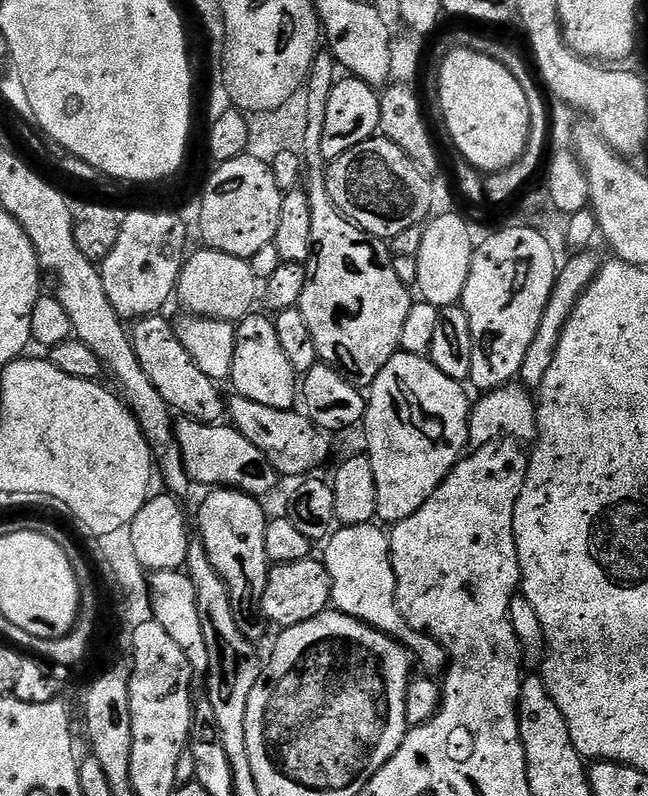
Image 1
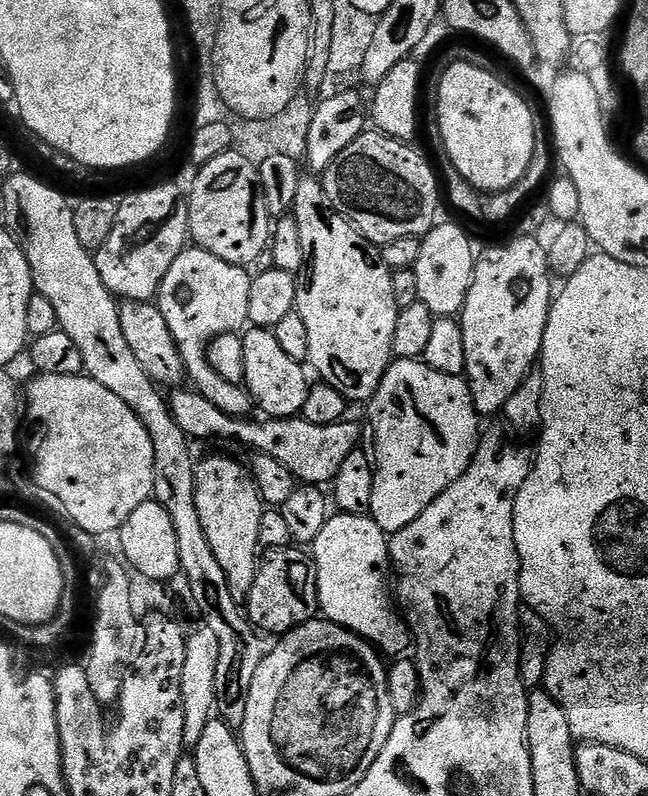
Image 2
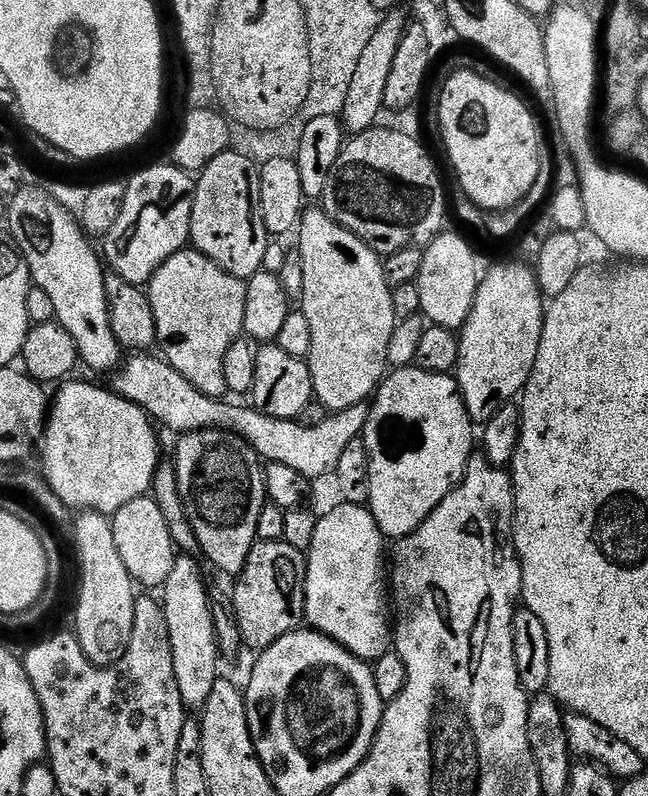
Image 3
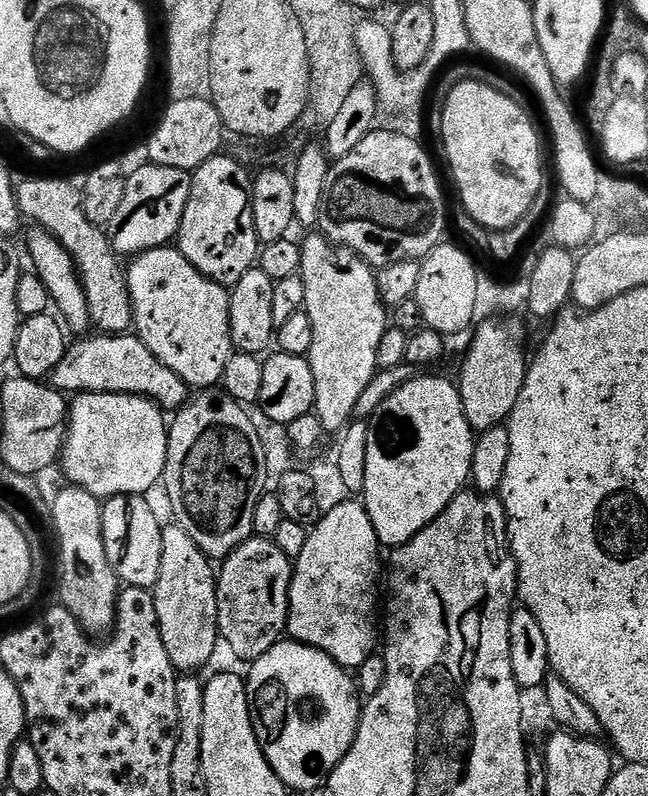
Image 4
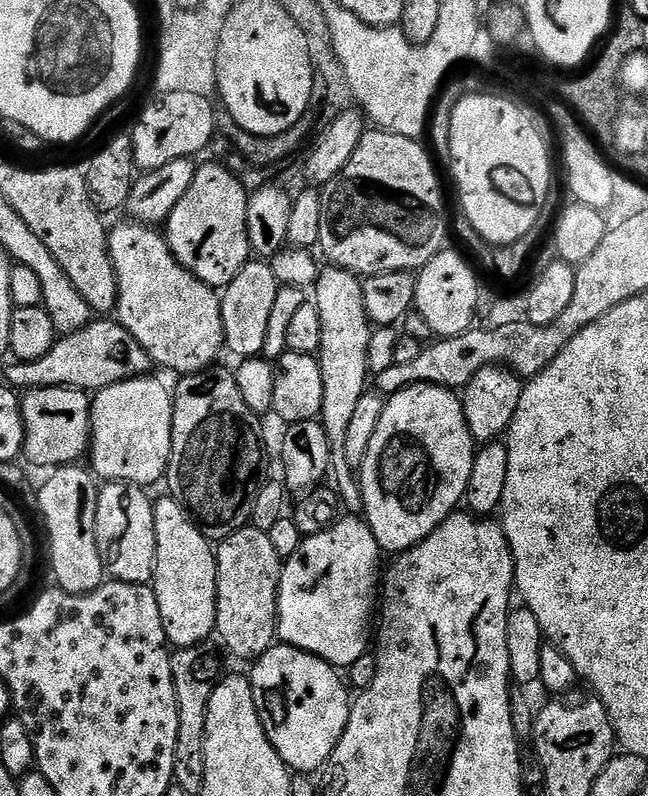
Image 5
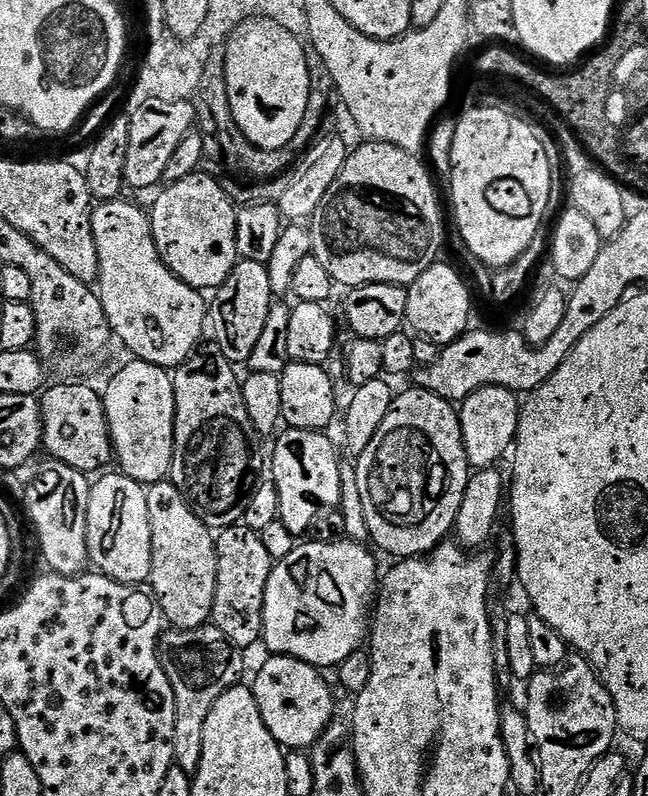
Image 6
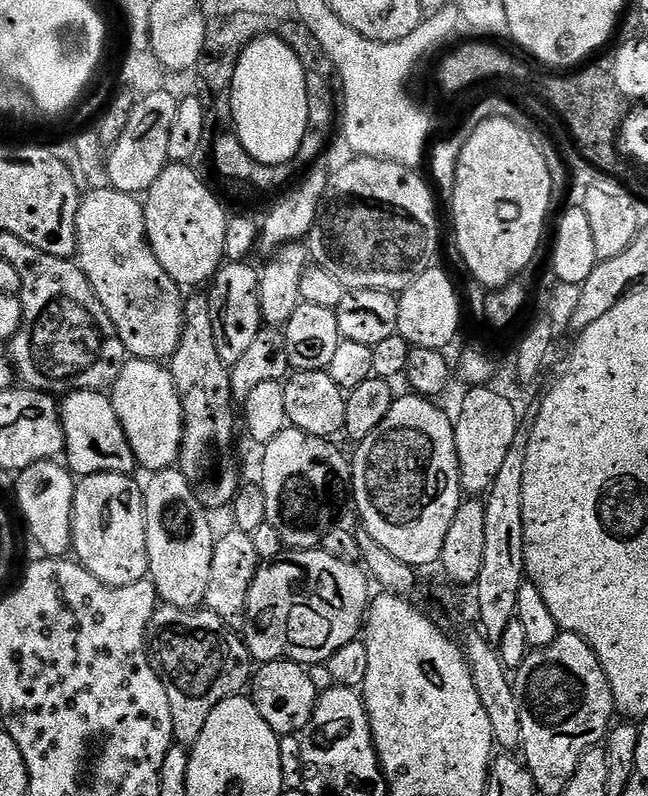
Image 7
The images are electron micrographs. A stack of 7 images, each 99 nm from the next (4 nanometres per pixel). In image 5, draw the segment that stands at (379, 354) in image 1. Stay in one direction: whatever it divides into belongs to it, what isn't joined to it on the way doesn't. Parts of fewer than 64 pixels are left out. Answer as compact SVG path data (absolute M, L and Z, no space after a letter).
M328 266L316 277L314 303L322 318L322 342L318 359L322 370L322 410L318 423L326 430L330 446L330 465L343 469L346 465L346 430L350 417L370 384L366 350L374 328L362 302L362 283L344 268Z

